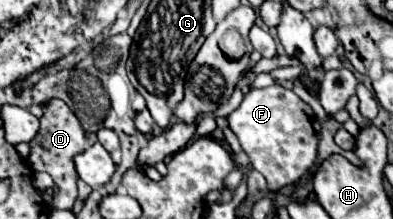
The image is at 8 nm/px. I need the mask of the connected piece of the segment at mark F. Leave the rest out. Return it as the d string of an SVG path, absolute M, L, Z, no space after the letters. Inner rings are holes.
M281 85L253 89L243 97L239 109L235 109L227 119L231 131L241 143L241 149L249 155L251 167L267 179L269 191L293 185L315 163L321 127L313 109L291 89Z

